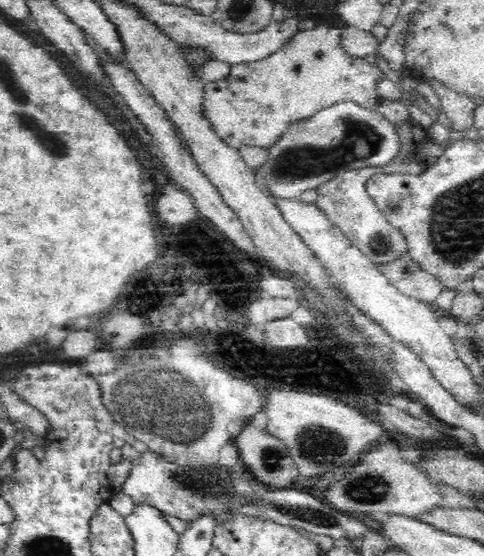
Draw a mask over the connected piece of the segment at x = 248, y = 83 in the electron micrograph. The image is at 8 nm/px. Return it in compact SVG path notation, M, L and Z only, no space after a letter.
M327 25L305 29L267 58L233 64L223 80L203 83L201 109L212 131L231 148L246 145L267 149L291 121L307 118L337 102L353 100L376 109L381 99L375 81L387 75L374 63L345 54L339 32Z

